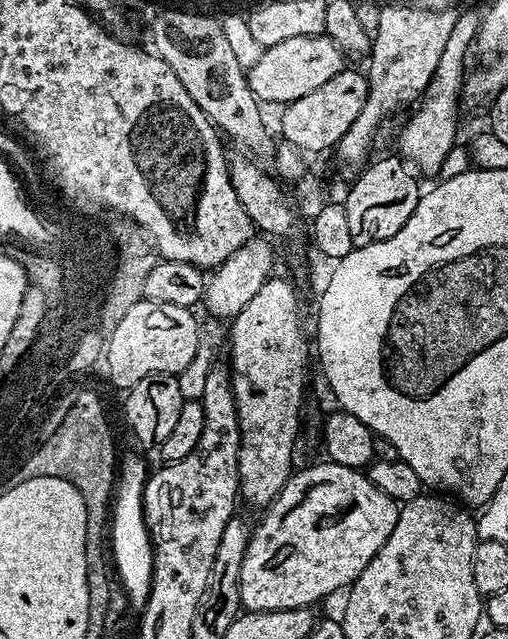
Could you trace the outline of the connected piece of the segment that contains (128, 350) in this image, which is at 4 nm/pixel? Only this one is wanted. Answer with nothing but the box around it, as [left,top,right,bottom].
[104,299,199,390]

